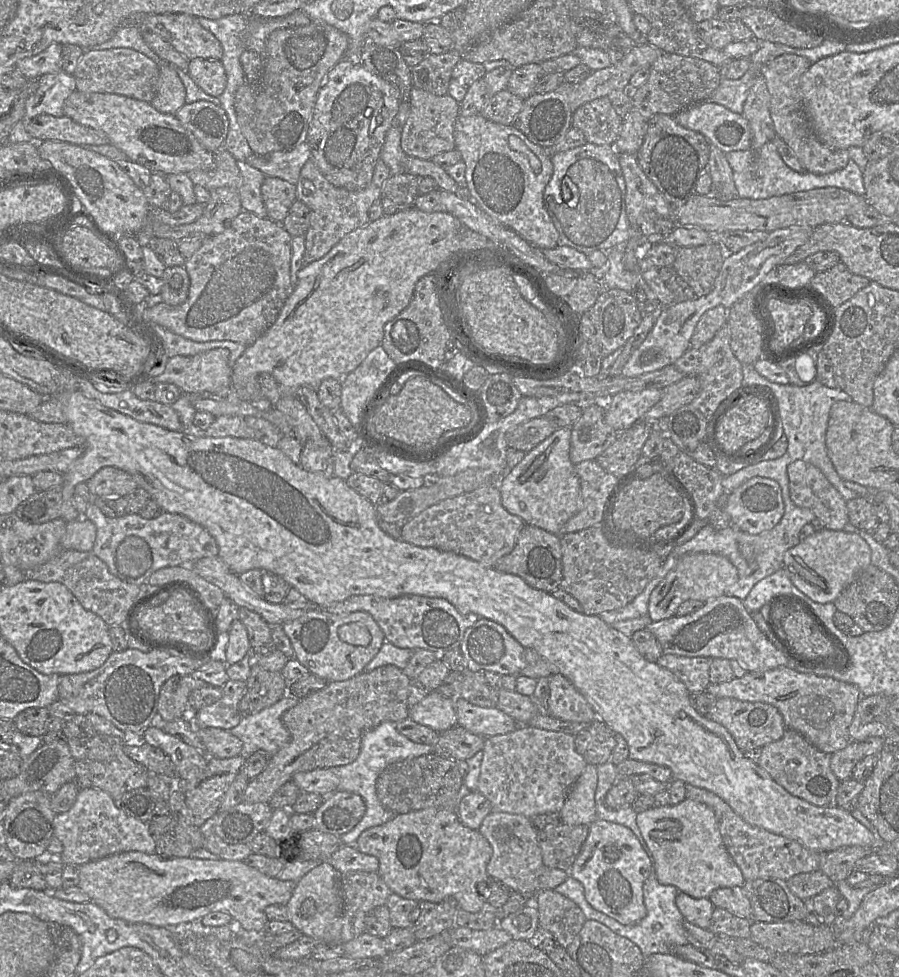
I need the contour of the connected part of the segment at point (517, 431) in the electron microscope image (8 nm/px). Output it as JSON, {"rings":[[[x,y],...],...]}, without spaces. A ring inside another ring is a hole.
{"rings":[[[540,416],[510,429],[505,435],[505,440],[508,447],[529,452],[558,428],[554,421]]]}

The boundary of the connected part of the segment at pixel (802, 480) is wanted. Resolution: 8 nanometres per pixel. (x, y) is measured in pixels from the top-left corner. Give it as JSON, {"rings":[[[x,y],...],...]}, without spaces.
{"rings":[[[796,460],[787,467],[793,503],[810,509],[829,530],[843,530],[849,522],[847,501],[817,467]]]}

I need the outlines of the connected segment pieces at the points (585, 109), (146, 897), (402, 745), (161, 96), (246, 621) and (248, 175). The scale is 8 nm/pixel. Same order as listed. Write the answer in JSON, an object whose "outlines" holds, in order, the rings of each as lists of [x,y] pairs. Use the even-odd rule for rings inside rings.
{"outlines":[[[[604,96],[577,108],[571,124],[583,132],[587,143],[614,145],[620,135],[622,121],[608,96]]],[[[129,851],[113,854],[103,859],[91,861],[79,866],[78,887],[89,896],[92,903],[101,907],[111,918],[122,919],[130,923],[142,923],[163,927],[171,932],[180,933],[184,938],[184,936],[197,936],[200,931],[207,931],[208,928],[203,928],[200,924],[200,920],[211,912],[227,912],[233,918],[232,922],[236,924],[237,928],[246,930],[250,936],[258,934],[264,930],[265,925],[269,921],[265,914],[265,908],[273,904],[286,905],[292,896],[296,883],[297,882],[294,881],[282,881],[277,878],[268,877],[259,870],[248,866],[244,861],[230,861],[224,859],[206,860],[192,857],[162,858],[155,853],[146,854],[138,851]]],[[[383,722],[365,733],[361,751],[357,759],[347,765],[330,767],[340,780],[338,791],[349,791],[360,795],[366,804],[366,812],[362,820],[348,833],[340,838],[344,845],[355,845],[361,833],[369,828],[382,825],[396,814],[381,804],[376,790],[376,782],[385,768],[397,761],[434,753],[434,746],[416,743],[400,734],[393,722]]],[[[160,63],[160,86],[155,97],[150,102],[157,111],[175,115],[184,106],[186,90],[178,72],[169,63]]],[[[239,609],[239,620],[245,625],[251,650],[256,655],[266,655],[274,650],[271,626],[256,612]]],[[[237,161],[237,165],[242,176],[242,183],[238,188],[242,210],[252,212],[261,218],[268,218],[261,195],[265,174],[245,161]]]]}

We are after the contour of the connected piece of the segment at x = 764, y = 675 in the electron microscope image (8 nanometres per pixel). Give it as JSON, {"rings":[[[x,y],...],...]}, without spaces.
{"rings":[[[788,666],[747,672],[741,678],[729,682],[710,684],[704,692],[716,698],[735,698],[747,702],[764,702],[773,705],[781,713],[787,728],[795,730],[824,753],[834,754],[851,743],[849,727],[856,708],[862,699],[860,689],[851,683],[832,677],[802,673]]]}

